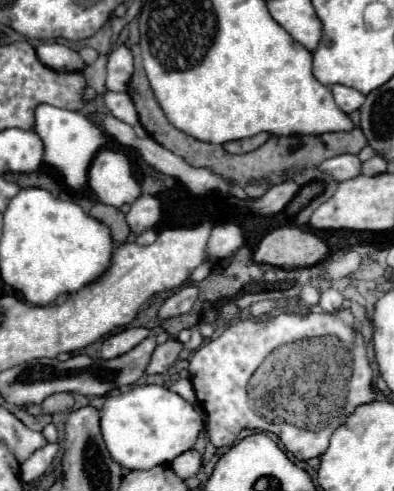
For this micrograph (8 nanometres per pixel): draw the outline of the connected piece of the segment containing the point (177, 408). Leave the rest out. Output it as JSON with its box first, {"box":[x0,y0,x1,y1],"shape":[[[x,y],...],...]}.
{"box":[101,384,203,470],"shape":[[[159,384],[135,386],[129,392],[107,396],[101,410],[101,432],[107,450],[127,470],[147,470],[173,462],[179,454],[195,446],[201,430],[203,420],[193,404]]]}

